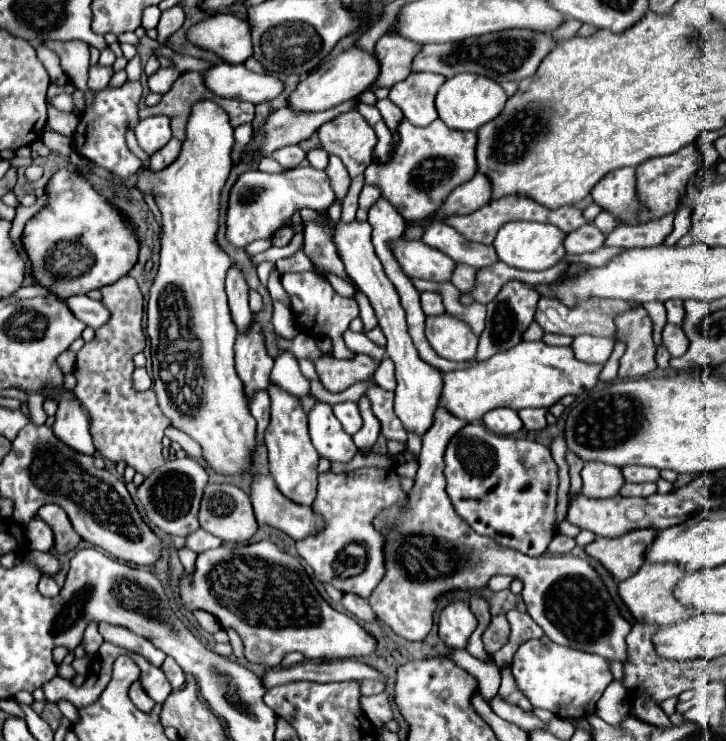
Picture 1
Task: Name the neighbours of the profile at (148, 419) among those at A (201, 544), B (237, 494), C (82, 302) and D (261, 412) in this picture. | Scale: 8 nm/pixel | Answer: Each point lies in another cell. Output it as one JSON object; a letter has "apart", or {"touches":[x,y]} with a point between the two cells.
{"A":"apart","B":"apart","C":{"touches":[108,311]},"D":"apart"}

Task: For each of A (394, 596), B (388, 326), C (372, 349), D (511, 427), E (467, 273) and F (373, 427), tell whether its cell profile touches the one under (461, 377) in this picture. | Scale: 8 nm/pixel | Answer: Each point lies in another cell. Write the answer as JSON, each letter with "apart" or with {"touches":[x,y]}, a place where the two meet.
{"A":{"touches":[453,413]},"B":{"touches":[441,389]},"C":"apart","D":{"touches":[498,407]},"E":"apart","F":"apart"}

